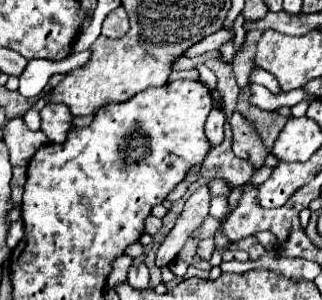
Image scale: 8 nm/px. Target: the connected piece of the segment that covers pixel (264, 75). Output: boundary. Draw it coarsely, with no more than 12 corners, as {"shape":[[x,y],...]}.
{"shape":[[253,72],[249,82],[263,84],[273,94],[279,92],[279,84],[269,72]]}

